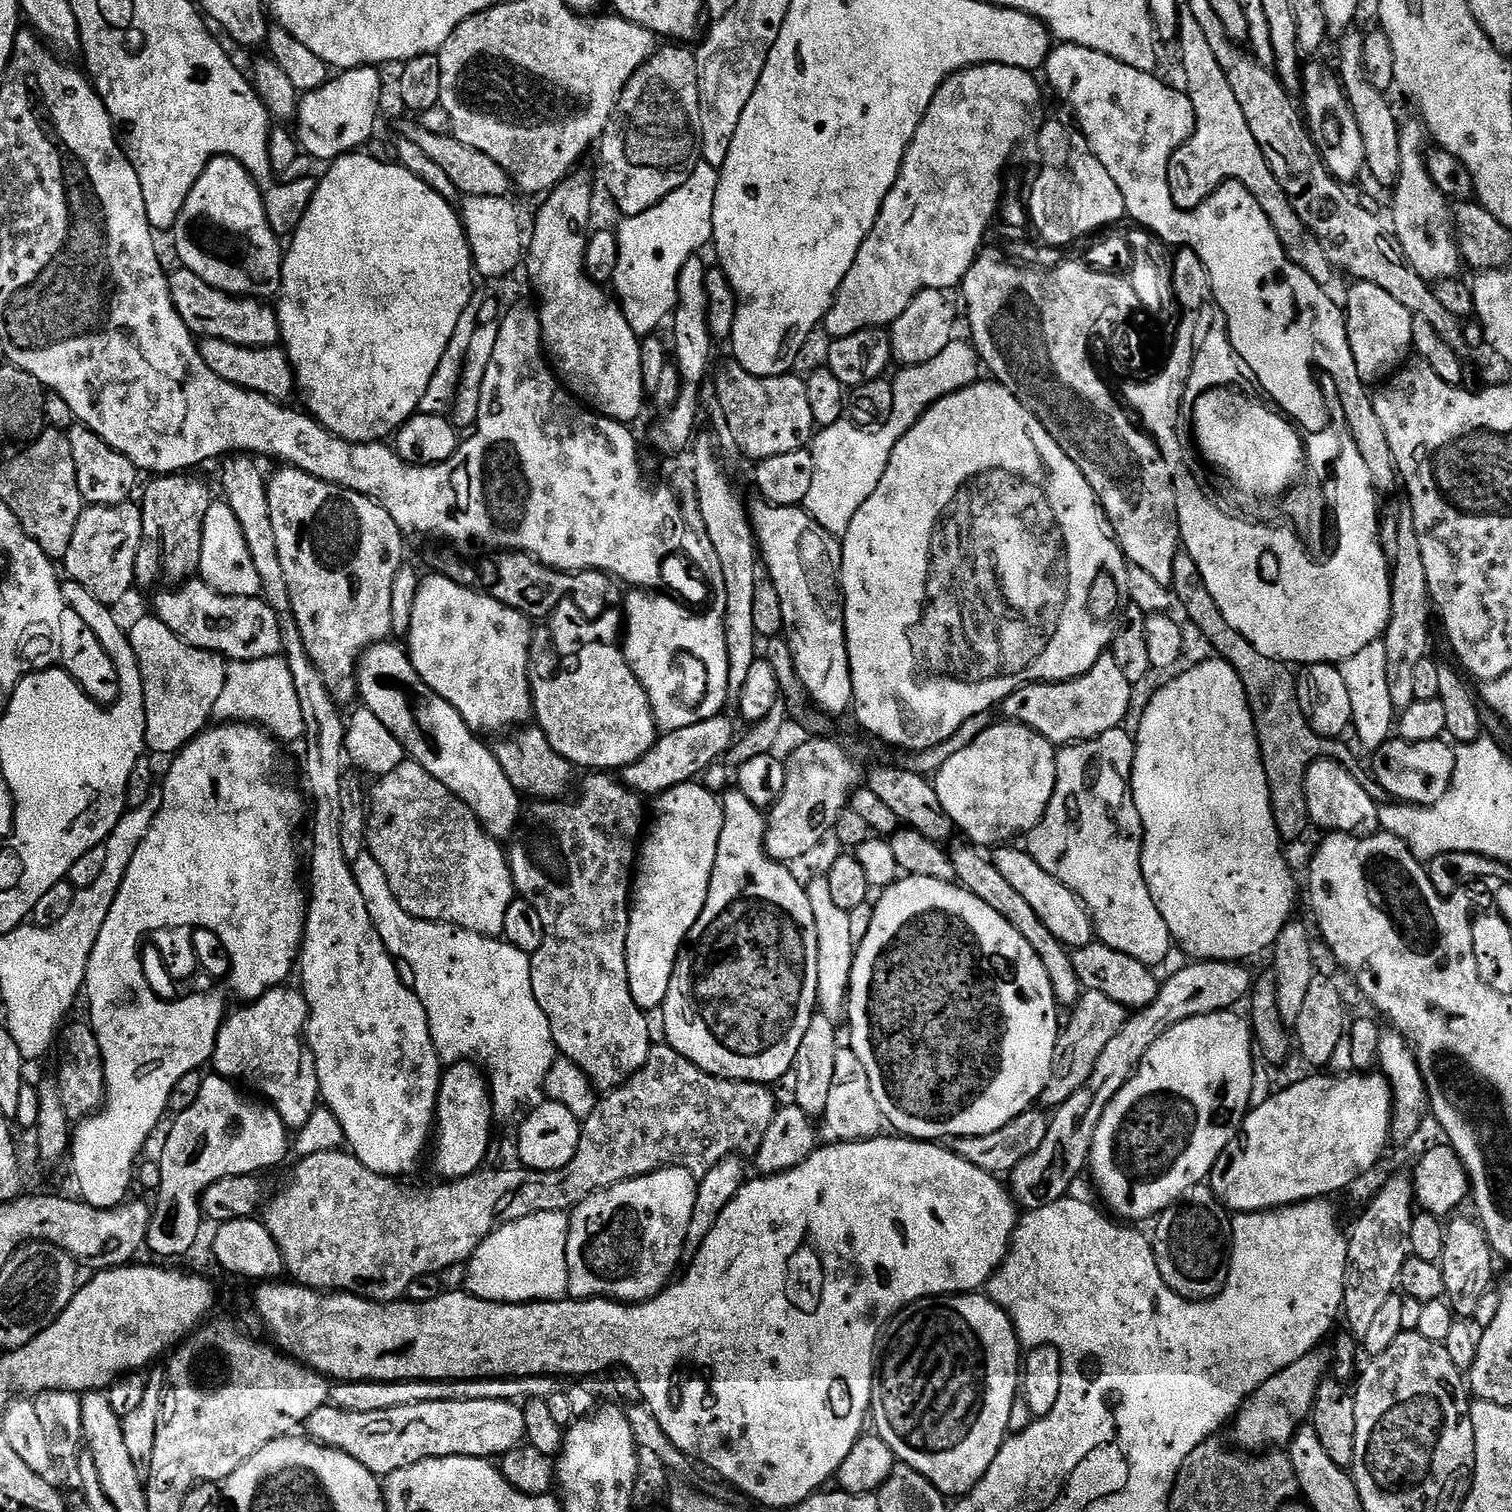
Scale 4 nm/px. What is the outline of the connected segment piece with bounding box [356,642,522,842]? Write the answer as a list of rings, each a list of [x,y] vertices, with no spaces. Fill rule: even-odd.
[[[396,642],[375,644],[373,648],[367,648],[356,665],[356,686],[363,707],[368,708],[370,714],[374,714],[374,718],[378,718],[378,722],[382,722],[382,726],[386,726],[386,730],[394,734],[394,738],[398,738],[405,753],[420,764],[426,774],[438,778],[438,782],[442,782],[446,790],[453,792],[480,819],[489,836],[501,842],[507,841],[522,820],[521,793],[517,792],[510,778],[506,778],[506,770],[498,766],[495,751],[489,745],[487,748],[480,741],[483,739],[468,728],[466,722],[462,722],[462,714],[458,714],[458,710],[454,710],[454,706],[450,706],[446,698],[434,694],[434,690],[430,690],[430,686],[422,682],[407,651],[401,645],[399,648],[392,643]]]

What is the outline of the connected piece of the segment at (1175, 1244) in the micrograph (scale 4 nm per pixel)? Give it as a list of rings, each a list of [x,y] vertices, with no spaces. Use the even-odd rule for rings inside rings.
[[[1207,1183],[1196,1185],[1178,1203],[1171,1204],[1155,1224],[1152,1249],[1169,1290],[1184,1300],[1212,1300],[1224,1291],[1232,1250],[1232,1225],[1229,1213]]]

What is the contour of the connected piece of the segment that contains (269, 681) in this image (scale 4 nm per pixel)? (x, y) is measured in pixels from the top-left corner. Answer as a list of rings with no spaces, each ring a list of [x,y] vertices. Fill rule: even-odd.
[[[283,655],[261,660],[233,660],[228,664],[226,686],[222,695],[214,702],[212,720],[247,724],[255,722],[267,730],[277,741],[285,745],[303,741],[304,719],[302,706],[298,702],[298,690],[294,690],[294,678]],[[285,740],[285,741],[284,741]]]

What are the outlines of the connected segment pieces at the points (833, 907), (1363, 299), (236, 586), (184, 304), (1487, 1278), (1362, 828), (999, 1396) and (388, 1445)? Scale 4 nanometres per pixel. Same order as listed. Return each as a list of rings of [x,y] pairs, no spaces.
[[[820,874],[820,876],[814,877],[812,881],[807,881],[806,887],[810,898],[810,910],[814,910],[814,926],[818,926],[818,994],[816,1002],[819,1011],[836,1022],[839,1021],[839,1016],[841,1019],[846,1012],[852,963],[856,957],[857,945],[854,943],[854,936],[852,940],[852,919],[854,916],[853,913],[842,910],[842,906],[835,904],[834,897],[830,895],[830,882],[827,875]]]
[[[1362,284],[1351,285],[1346,303],[1346,330],[1350,350],[1354,350],[1354,362],[1358,366],[1358,378],[1365,386],[1376,386],[1396,375],[1409,359],[1412,347],[1412,313],[1390,298],[1382,286]]]
[[[214,502],[204,519],[202,558],[198,569],[199,579],[223,596],[260,596],[260,575],[254,570],[254,558],[246,546],[242,526],[234,518],[234,510],[226,502]]]
[[[188,266],[168,276],[168,289],[172,291],[172,301],[176,304],[180,316],[189,328],[194,330],[197,337],[204,338],[211,333],[213,336],[219,336],[221,340],[228,340],[232,344],[241,344],[247,348],[270,348],[281,343],[280,317],[277,309],[273,305],[271,308],[270,305],[263,304],[263,299],[237,298],[219,287],[206,283]]]
[[[1453,1215],[1444,1225],[1444,1259],[1442,1261],[1446,1278],[1444,1295],[1457,1317],[1471,1318],[1474,1310],[1478,1310],[1478,1301],[1482,1298],[1482,1294],[1486,1294],[1493,1287],[1492,1260],[1494,1261],[1494,1253],[1492,1245],[1488,1243],[1488,1236],[1479,1223],[1475,1219],[1467,1220],[1466,1217],[1460,1215]]]
[[[1315,760],[1304,779],[1304,789],[1306,790],[1306,806],[1308,807],[1308,819],[1313,825],[1325,828],[1325,833],[1344,832],[1347,836],[1375,836],[1381,831],[1380,808],[1377,801],[1366,794],[1366,790],[1359,784],[1353,776],[1347,772],[1341,764],[1336,764],[1333,760]]]
[[[953,1294],[939,1298],[925,1298],[917,1300],[915,1304],[909,1304],[901,1312],[896,1313],[888,1321],[882,1333],[882,1340],[882,1355],[879,1357],[878,1371],[872,1381],[871,1410],[877,1422],[875,1435],[884,1439],[886,1446],[890,1446],[899,1463],[908,1464],[914,1470],[918,1470],[918,1474],[922,1474],[922,1478],[929,1480],[946,1498],[967,1496],[984,1477],[986,1470],[990,1470],[998,1450],[1004,1445],[1010,1432],[1008,1423],[1012,1420],[1012,1407],[1018,1404],[1018,1389],[1022,1384],[1022,1349],[1011,1316],[984,1294]]]
[[[479,1400],[478,1402],[418,1402],[410,1406],[394,1406],[394,1410],[378,1410],[374,1414],[354,1414],[333,1408],[331,1404],[323,1404],[302,1426],[307,1439],[325,1448],[333,1448],[339,1452],[350,1454],[354,1462],[362,1462],[366,1470],[370,1470],[378,1478],[387,1478],[394,1470],[406,1470],[406,1466],[414,1466],[430,1458],[502,1458],[510,1450],[521,1447],[525,1443],[526,1418],[521,1405],[512,1404],[508,1400]]]

